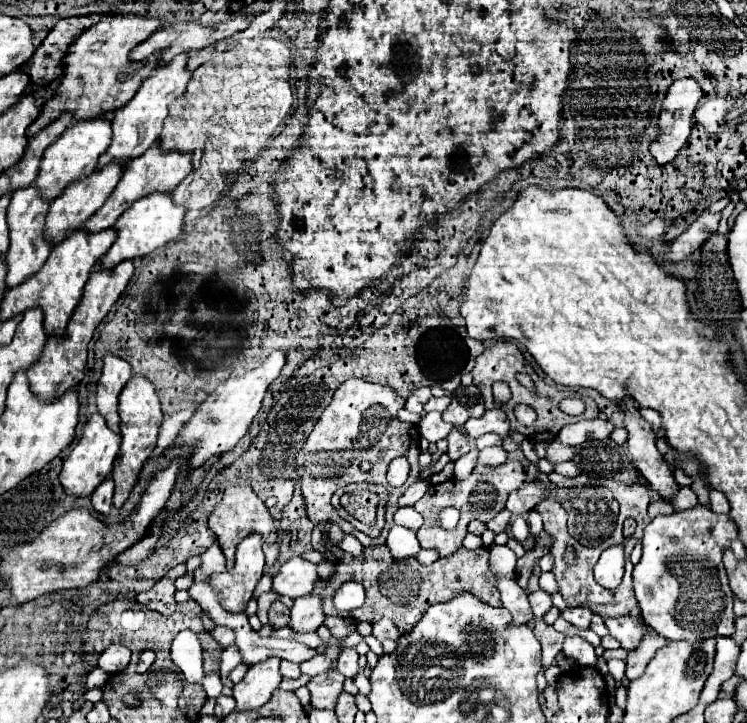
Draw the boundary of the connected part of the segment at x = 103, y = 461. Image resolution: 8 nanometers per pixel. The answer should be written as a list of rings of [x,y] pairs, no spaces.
[[[94,412],[88,418],[88,422],[82,430],[82,436],[76,442],[76,446],[72,448],[70,456],[64,460],[64,466],[60,472],[60,482],[66,488],[66,492],[74,494],[74,496],[90,496],[94,492],[94,488],[110,474],[114,458],[118,456],[118,448],[120,448],[120,434],[112,432],[106,426],[106,420],[102,418],[100,412]]]

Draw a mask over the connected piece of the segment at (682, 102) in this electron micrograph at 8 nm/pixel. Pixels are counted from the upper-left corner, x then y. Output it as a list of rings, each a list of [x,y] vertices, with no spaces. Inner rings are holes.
[[[680,78],[674,86],[670,86],[660,112],[660,136],[650,146],[650,152],[658,164],[672,162],[688,140],[694,128],[694,110],[702,94],[704,92],[694,78]]]

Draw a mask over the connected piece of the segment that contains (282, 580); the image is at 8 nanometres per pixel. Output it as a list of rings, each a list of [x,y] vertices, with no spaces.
[[[294,556],[288,562],[282,564],[280,572],[274,576],[274,586],[272,590],[280,596],[290,596],[290,598],[300,598],[300,596],[310,596],[314,584],[318,582],[318,564]]]

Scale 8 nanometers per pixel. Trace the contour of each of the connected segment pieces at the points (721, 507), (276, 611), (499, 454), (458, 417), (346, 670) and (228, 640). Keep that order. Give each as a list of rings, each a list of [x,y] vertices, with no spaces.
[[[714,488],[710,490],[710,508],[714,512],[722,512],[722,514],[728,514],[730,512],[730,504],[728,504],[726,496],[722,492],[714,490]]]
[[[276,600],[276,602],[272,602],[272,606],[268,610],[268,618],[270,618],[268,624],[272,628],[282,628],[290,622],[290,608],[286,608],[280,600]]]
[[[494,446],[494,448],[484,448],[478,452],[478,464],[484,466],[498,466],[506,462],[506,450],[502,446]]]
[[[458,386],[452,392],[452,402],[442,414],[444,422],[462,426],[468,418],[480,418],[484,414],[484,400],[478,386]]]
[[[344,648],[338,658],[338,672],[342,672],[346,678],[354,678],[358,672],[358,652],[354,648]]]
[[[222,626],[215,627],[211,631],[211,635],[223,647],[230,646],[235,639],[235,635],[233,634],[232,630]]]

